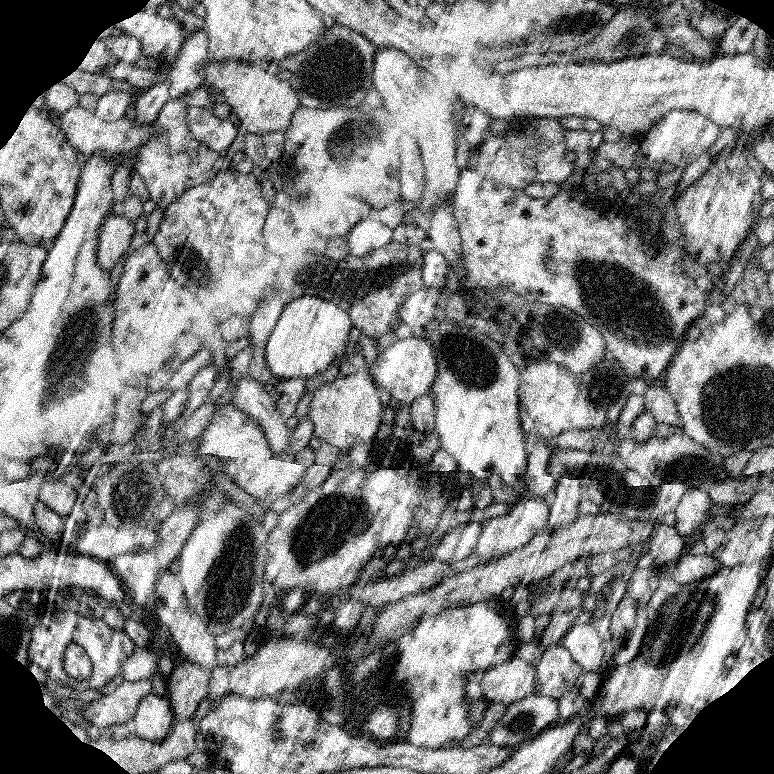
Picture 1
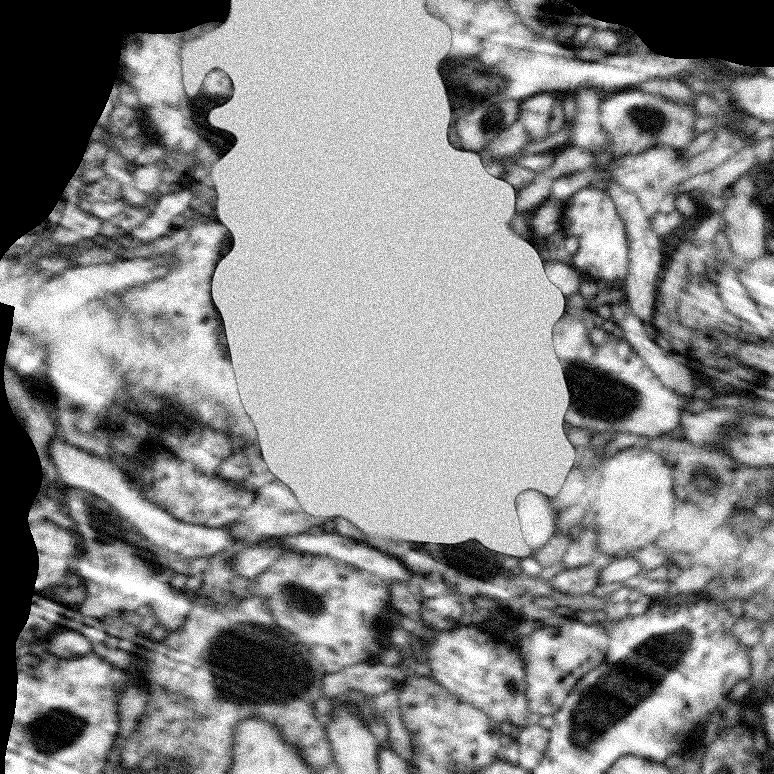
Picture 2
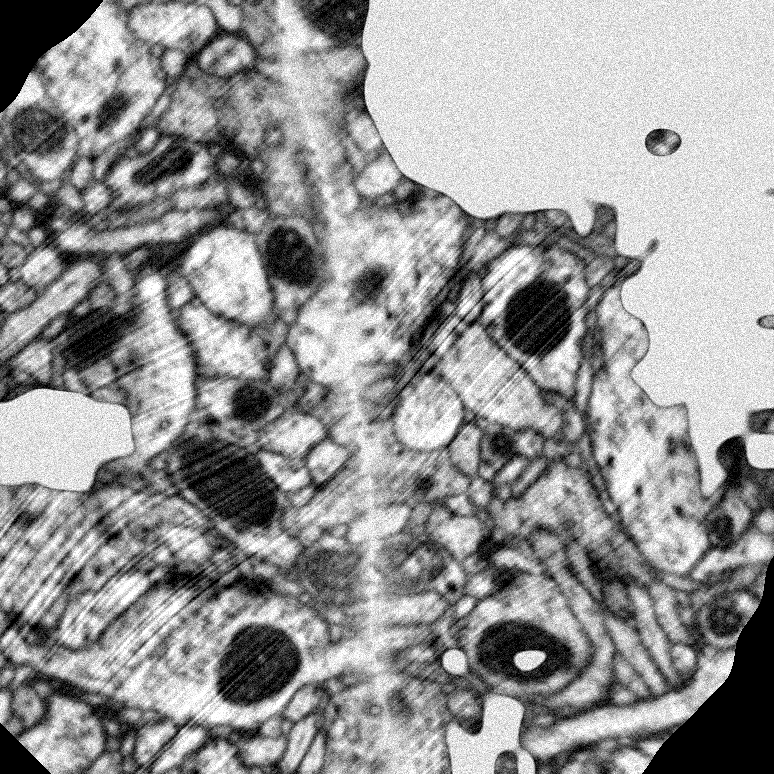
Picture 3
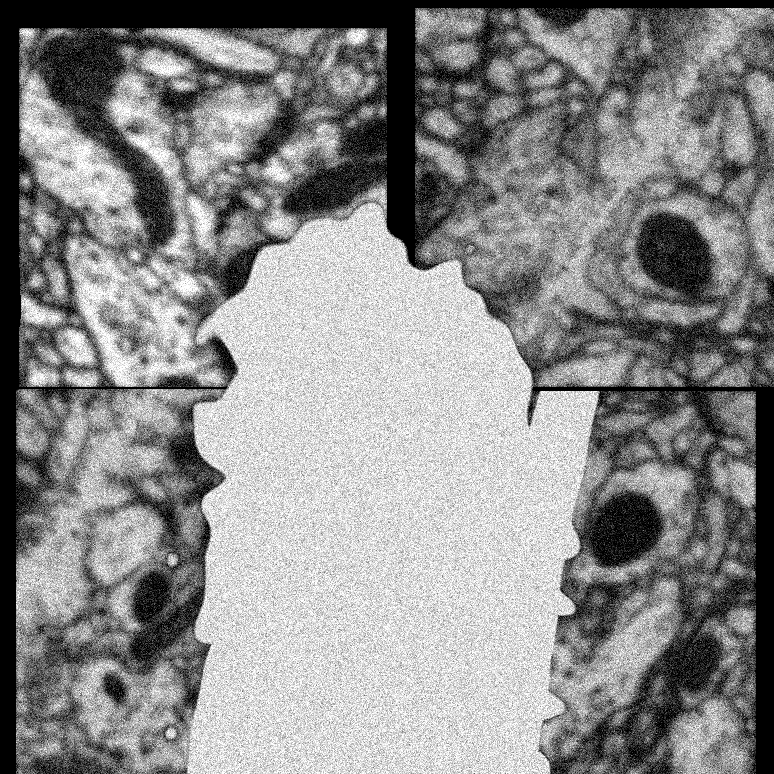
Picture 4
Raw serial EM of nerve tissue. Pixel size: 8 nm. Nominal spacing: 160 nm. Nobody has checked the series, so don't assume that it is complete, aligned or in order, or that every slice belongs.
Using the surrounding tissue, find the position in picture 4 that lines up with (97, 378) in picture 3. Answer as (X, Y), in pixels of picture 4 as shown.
(305, 166)

